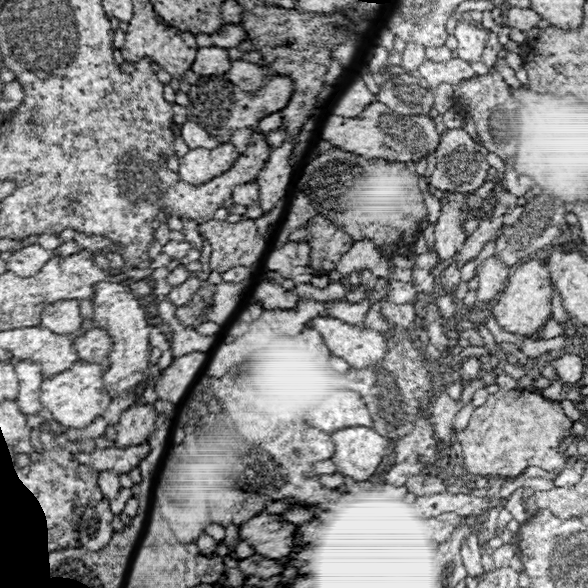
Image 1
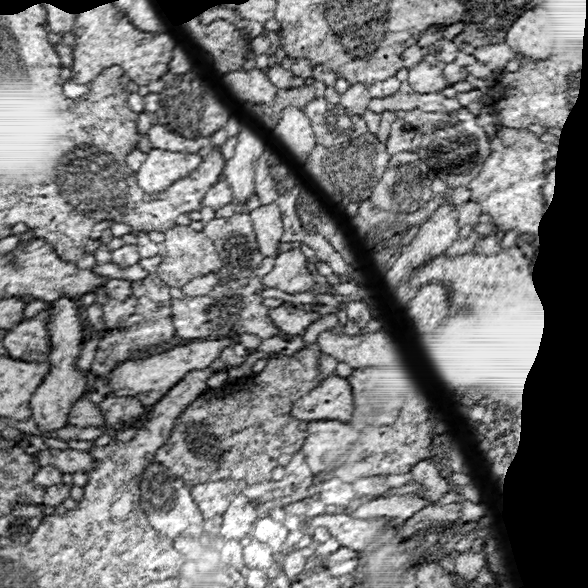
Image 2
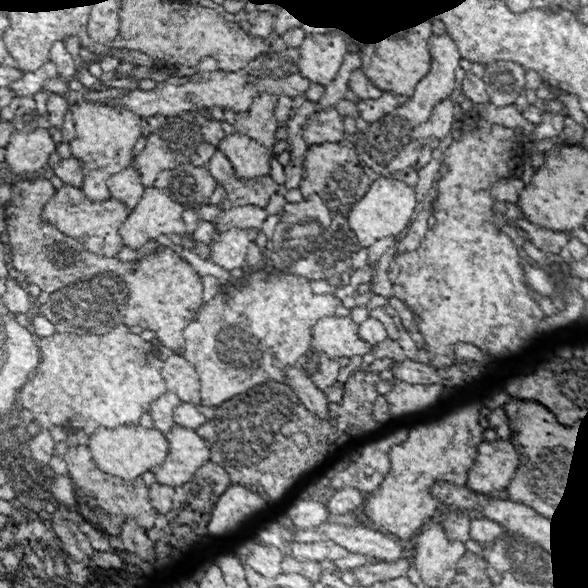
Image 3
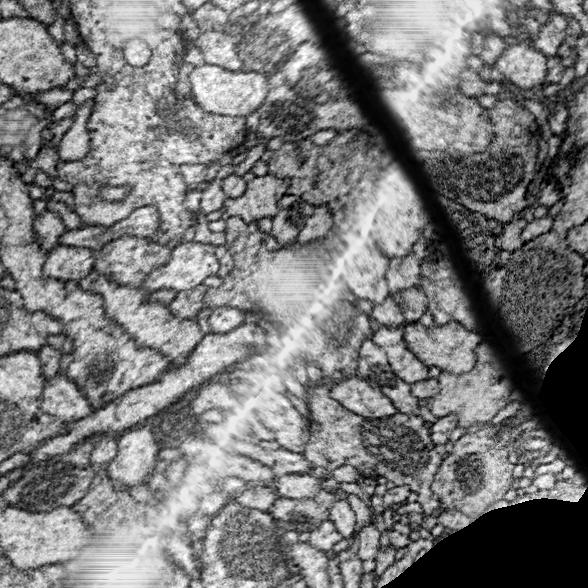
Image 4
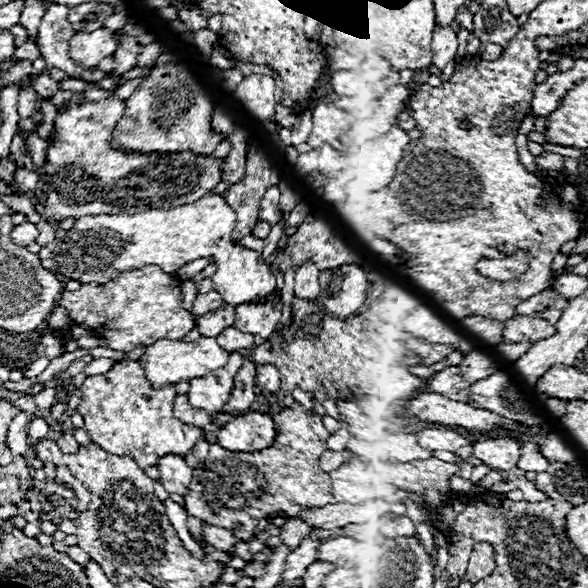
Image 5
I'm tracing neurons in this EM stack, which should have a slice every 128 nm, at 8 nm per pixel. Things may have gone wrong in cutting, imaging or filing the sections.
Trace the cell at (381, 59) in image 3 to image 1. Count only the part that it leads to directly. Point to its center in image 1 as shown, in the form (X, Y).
(148, 36)

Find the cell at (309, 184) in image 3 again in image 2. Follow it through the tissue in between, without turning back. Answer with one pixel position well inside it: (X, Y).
(194, 108)

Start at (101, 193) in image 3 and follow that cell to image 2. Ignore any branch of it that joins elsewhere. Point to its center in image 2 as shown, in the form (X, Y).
(360, 24)

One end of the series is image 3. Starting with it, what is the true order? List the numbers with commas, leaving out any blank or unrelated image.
3, 4, 5, 2, 1

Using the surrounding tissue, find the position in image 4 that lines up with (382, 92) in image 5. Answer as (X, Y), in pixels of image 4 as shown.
(220, 25)

